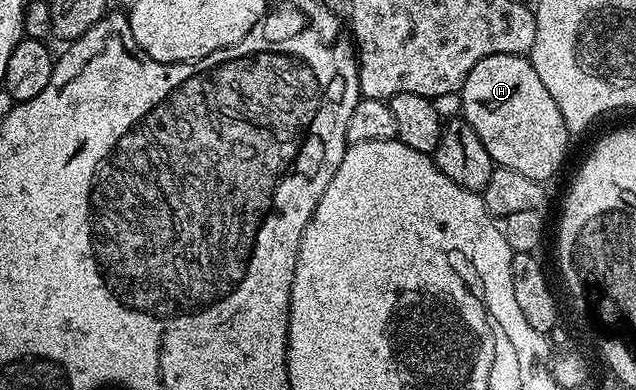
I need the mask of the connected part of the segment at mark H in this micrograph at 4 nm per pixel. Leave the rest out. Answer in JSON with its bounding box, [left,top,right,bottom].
[461,53,569,184]

